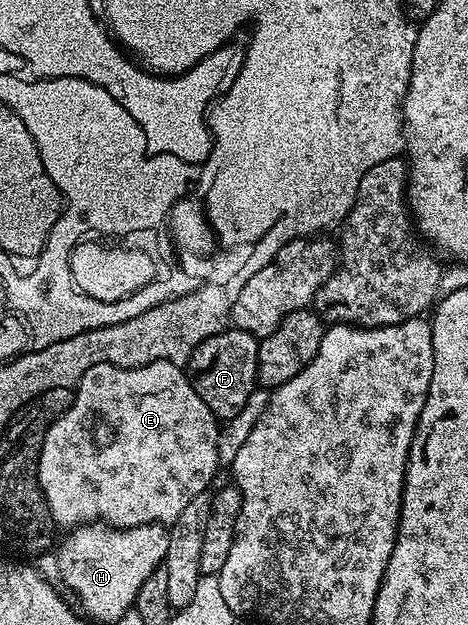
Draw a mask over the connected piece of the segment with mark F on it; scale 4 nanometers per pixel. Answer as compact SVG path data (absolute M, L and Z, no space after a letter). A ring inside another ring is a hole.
M235 327L223 329L218 335L198 343L198 347L190 355L186 372L194 391L198 391L198 399L210 407L210 411L221 422L230 420L250 399L250 395L258 387L256 372L258 371L259 340L246 331Z

